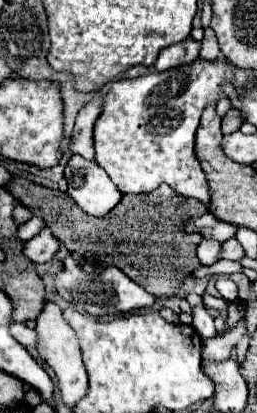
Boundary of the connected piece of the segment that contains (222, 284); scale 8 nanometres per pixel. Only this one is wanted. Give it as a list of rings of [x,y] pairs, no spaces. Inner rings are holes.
[[[219,276],[216,281],[216,289],[219,290],[221,297],[228,303],[232,303],[237,300],[238,287],[233,280],[225,278],[225,276]]]

